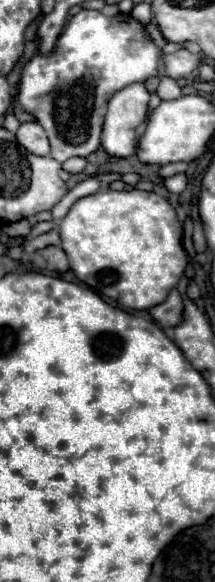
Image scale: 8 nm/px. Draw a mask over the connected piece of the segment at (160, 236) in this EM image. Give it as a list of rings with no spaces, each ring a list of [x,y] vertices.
[[[107,190],[85,196],[77,200],[67,212],[67,216],[61,220],[59,234],[61,234],[61,246],[69,258],[75,276],[103,298],[117,302],[121,308],[149,310],[161,304],[167,298],[169,290],[177,286],[189,262],[189,256],[181,246],[183,228],[177,220],[177,214],[173,206],[155,192]]]

